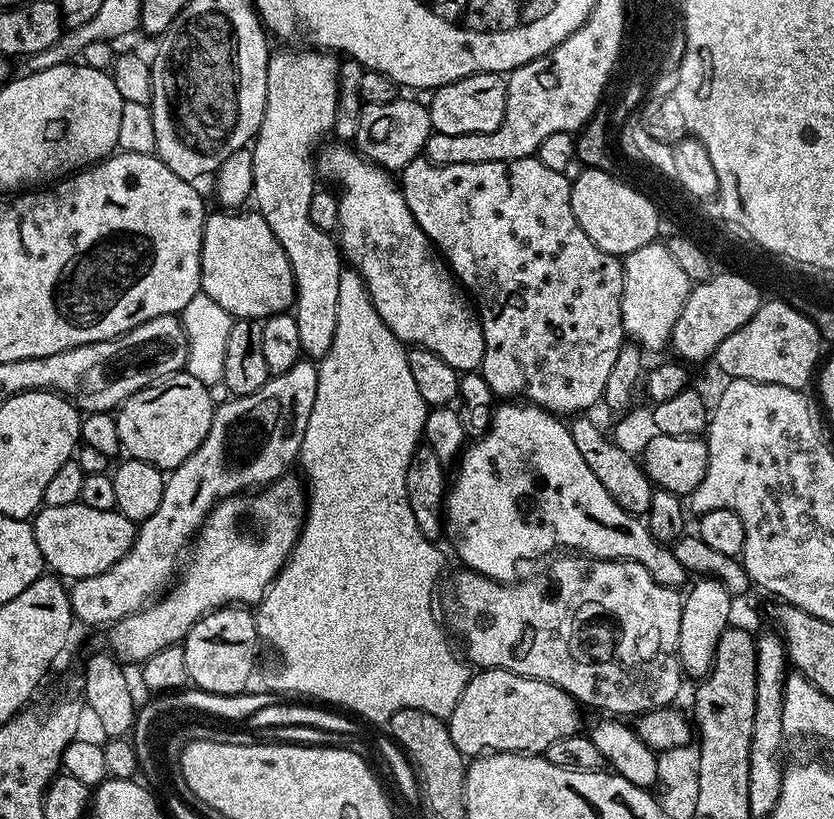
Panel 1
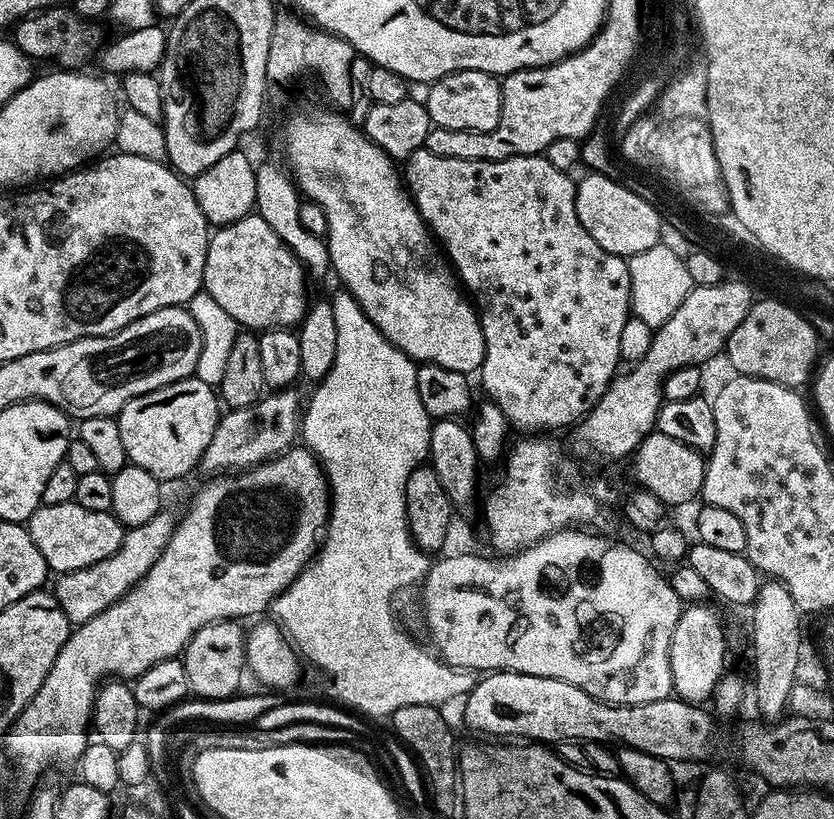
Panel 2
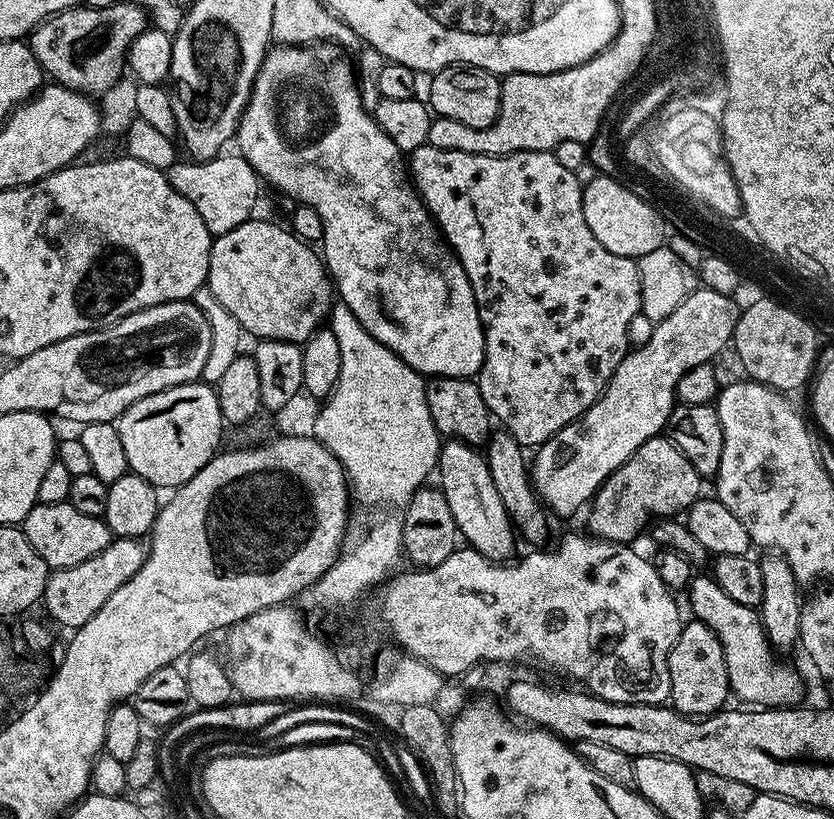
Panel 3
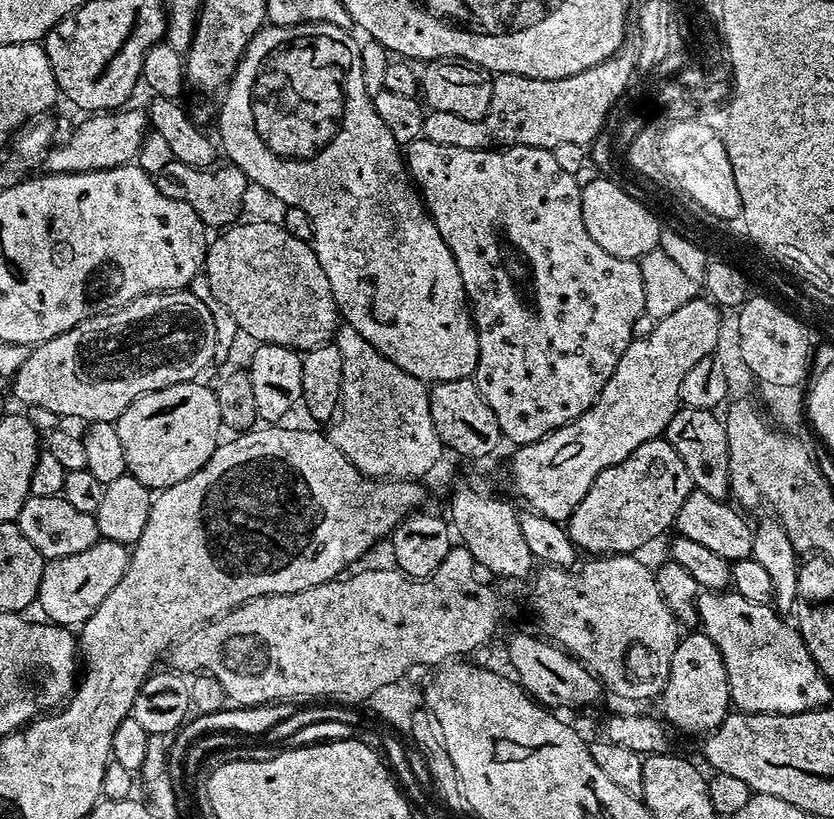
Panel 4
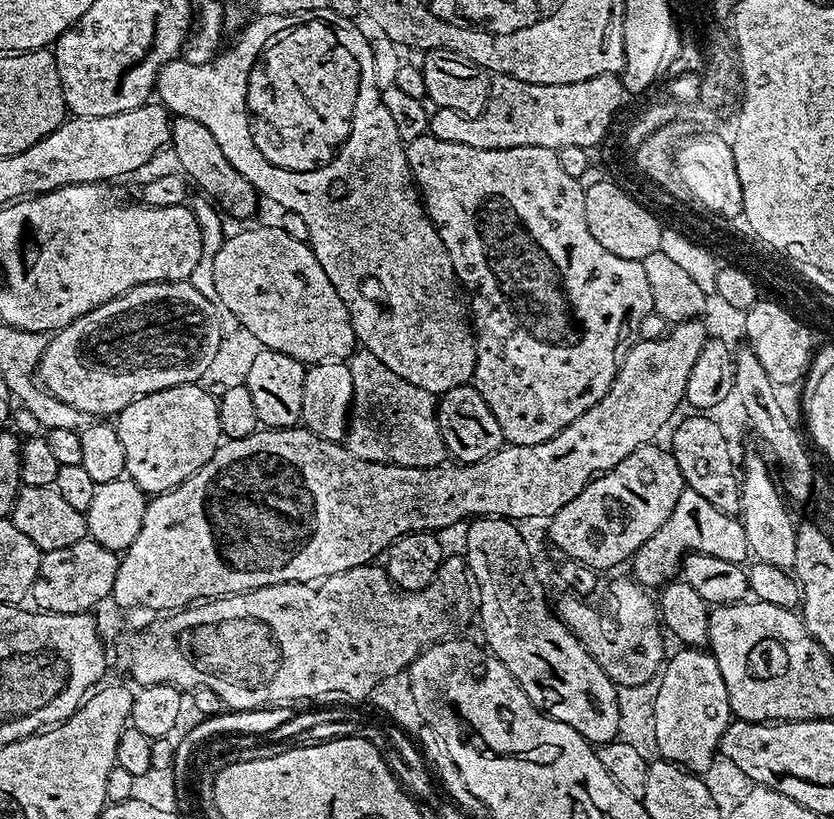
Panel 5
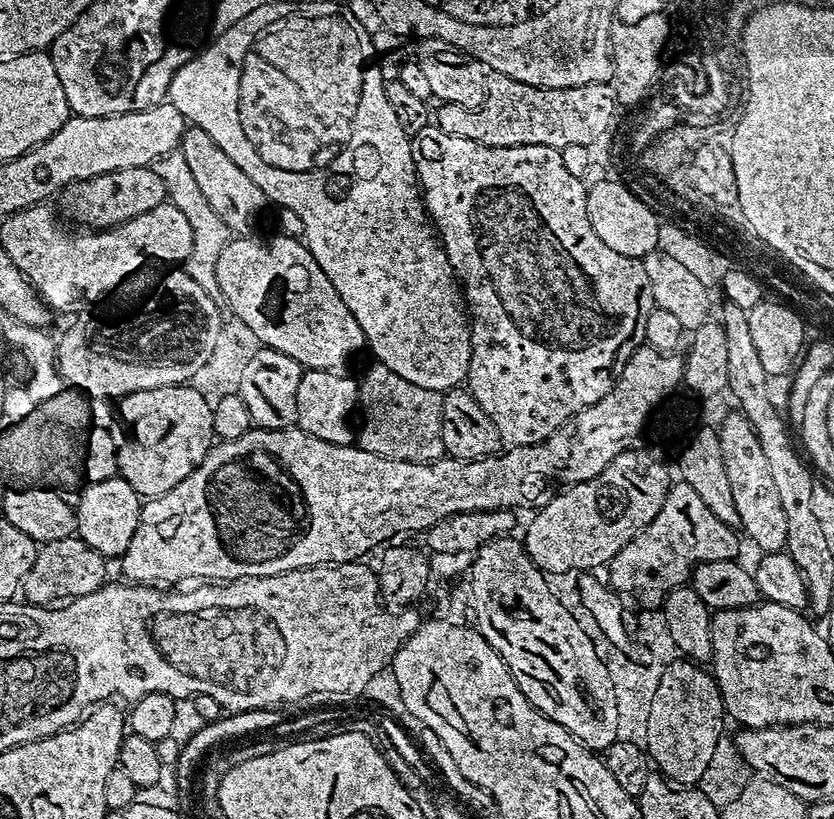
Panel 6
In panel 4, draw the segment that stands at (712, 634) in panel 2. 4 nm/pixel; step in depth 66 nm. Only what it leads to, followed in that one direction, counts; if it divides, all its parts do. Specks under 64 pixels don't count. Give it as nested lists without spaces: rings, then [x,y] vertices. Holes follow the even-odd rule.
[[[702,630],[692,631],[696,632],[689,636],[687,633],[674,650],[668,684],[662,693],[662,716],[673,729],[676,727],[688,736],[703,738],[713,732],[730,714],[728,675],[718,646],[714,646],[714,642]]]

